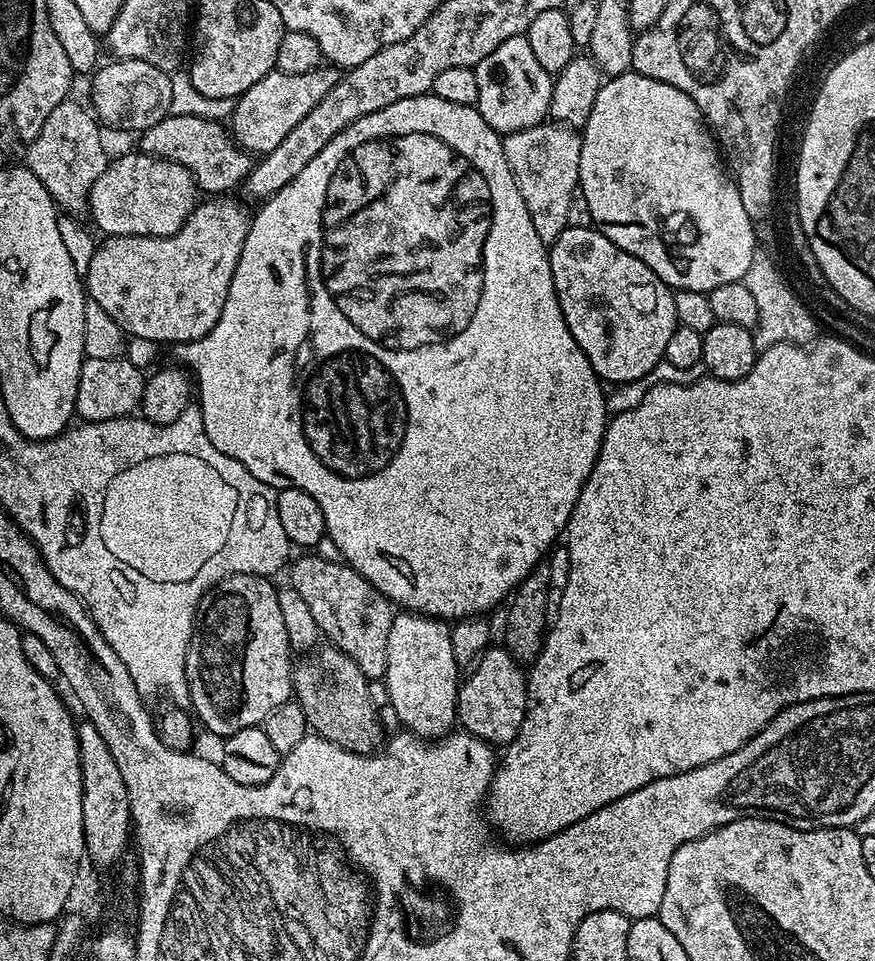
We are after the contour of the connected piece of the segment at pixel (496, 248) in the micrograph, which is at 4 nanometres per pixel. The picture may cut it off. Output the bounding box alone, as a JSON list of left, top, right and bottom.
[174,94,606,622]

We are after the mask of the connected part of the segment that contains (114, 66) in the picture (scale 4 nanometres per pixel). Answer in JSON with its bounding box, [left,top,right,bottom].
[91,59,172,134]

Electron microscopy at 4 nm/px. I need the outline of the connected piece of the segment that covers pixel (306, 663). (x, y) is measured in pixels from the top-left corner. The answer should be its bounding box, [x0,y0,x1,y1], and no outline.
[292,646,386,756]

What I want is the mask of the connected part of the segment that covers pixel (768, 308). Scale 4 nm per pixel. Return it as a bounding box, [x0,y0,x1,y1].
[742,250,817,350]

